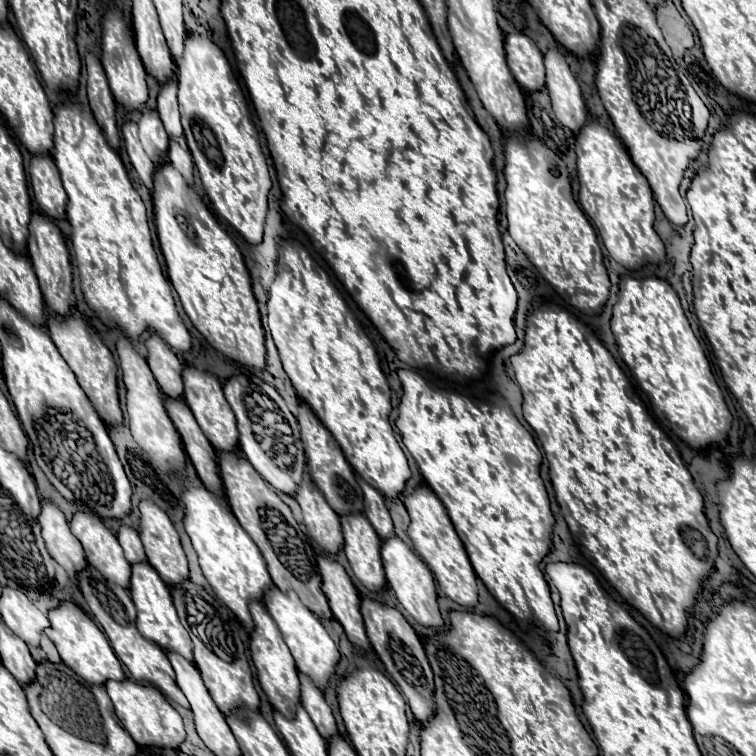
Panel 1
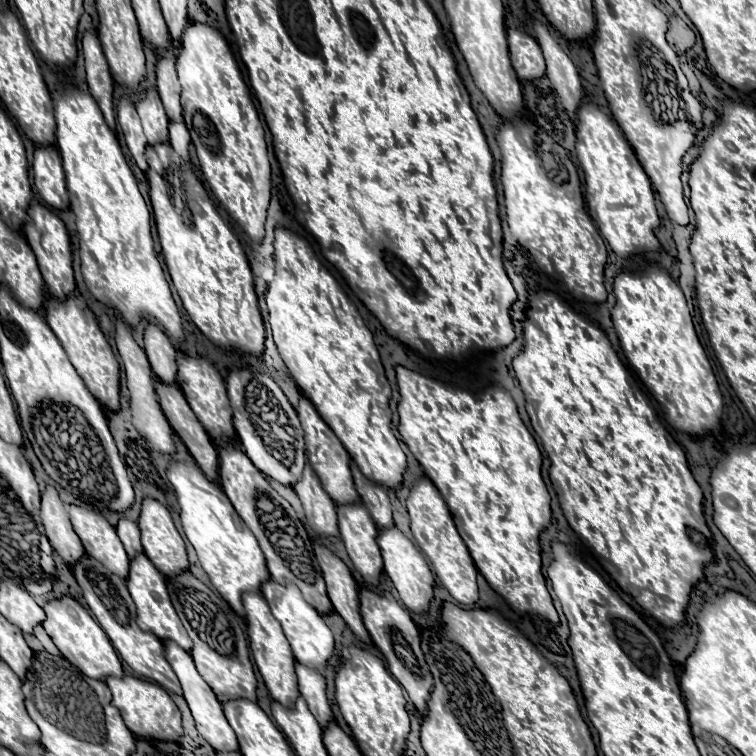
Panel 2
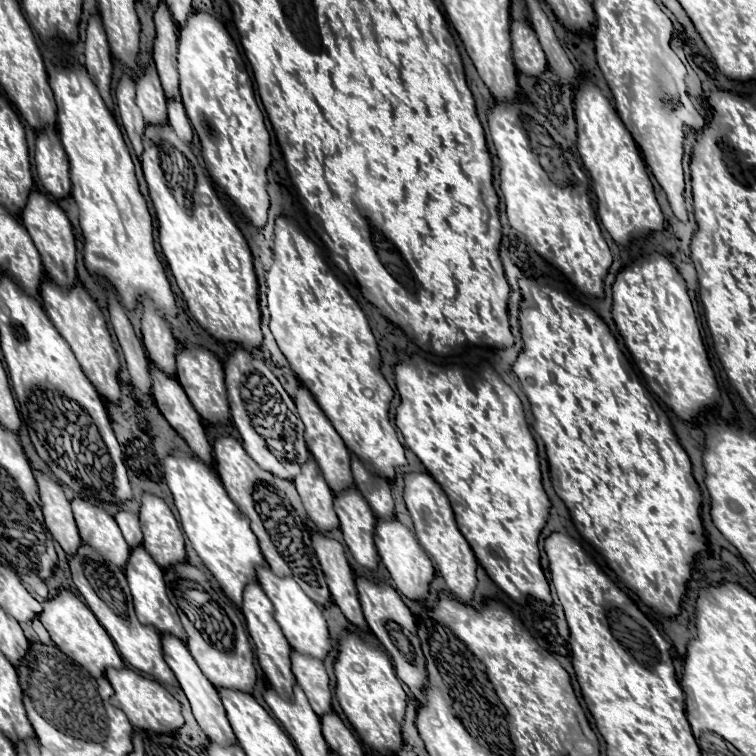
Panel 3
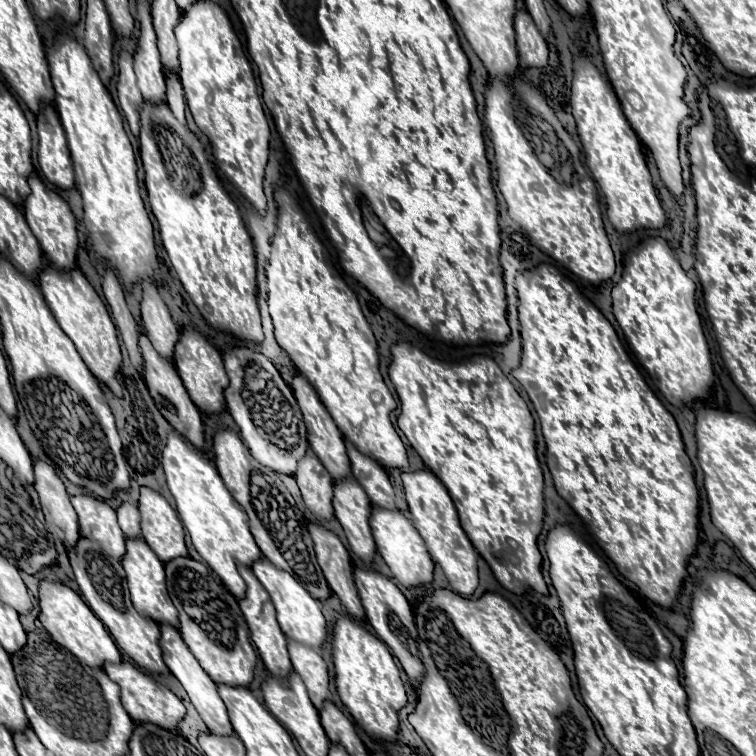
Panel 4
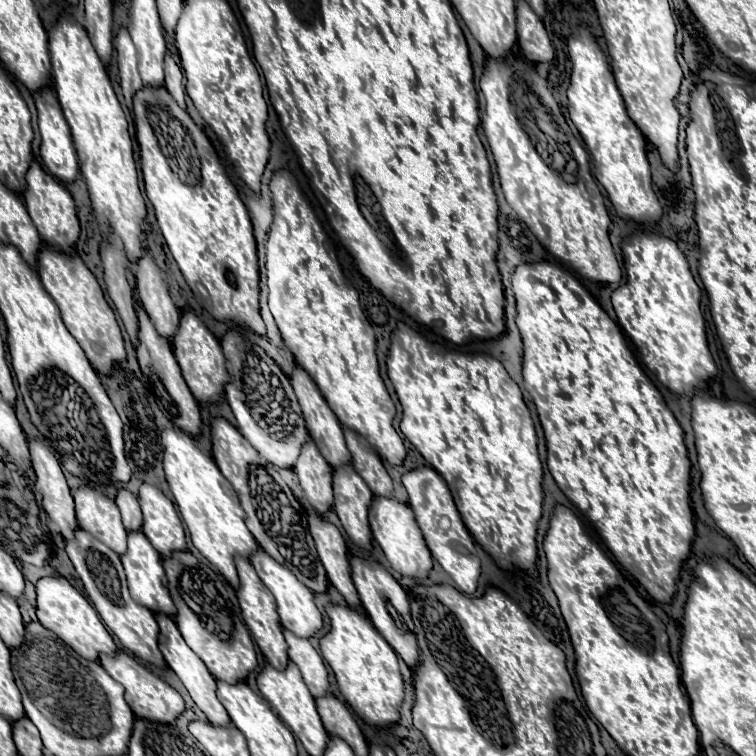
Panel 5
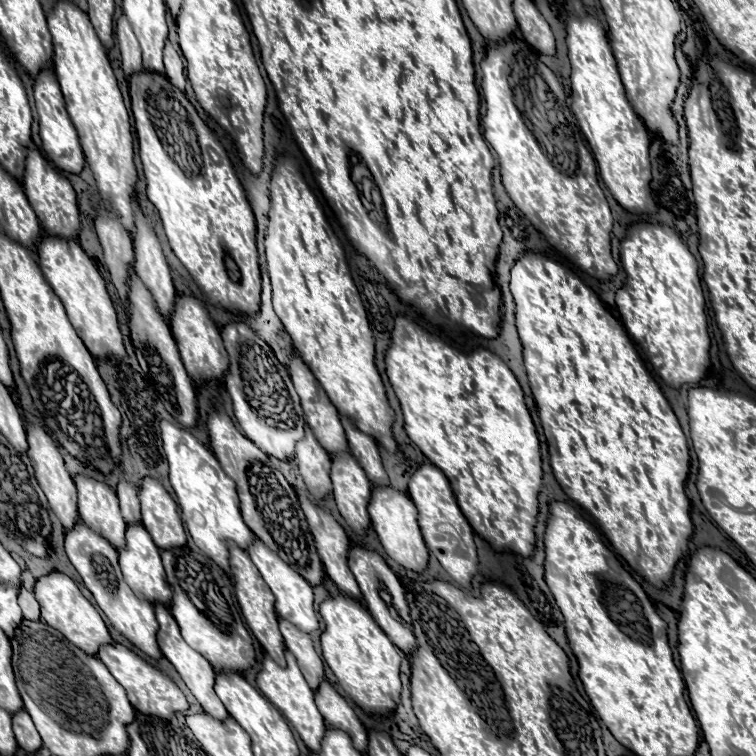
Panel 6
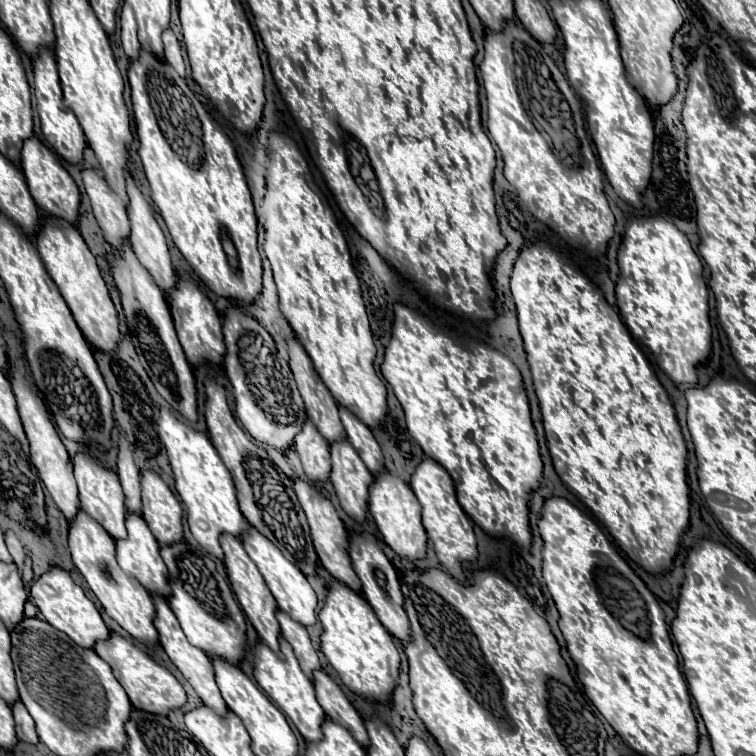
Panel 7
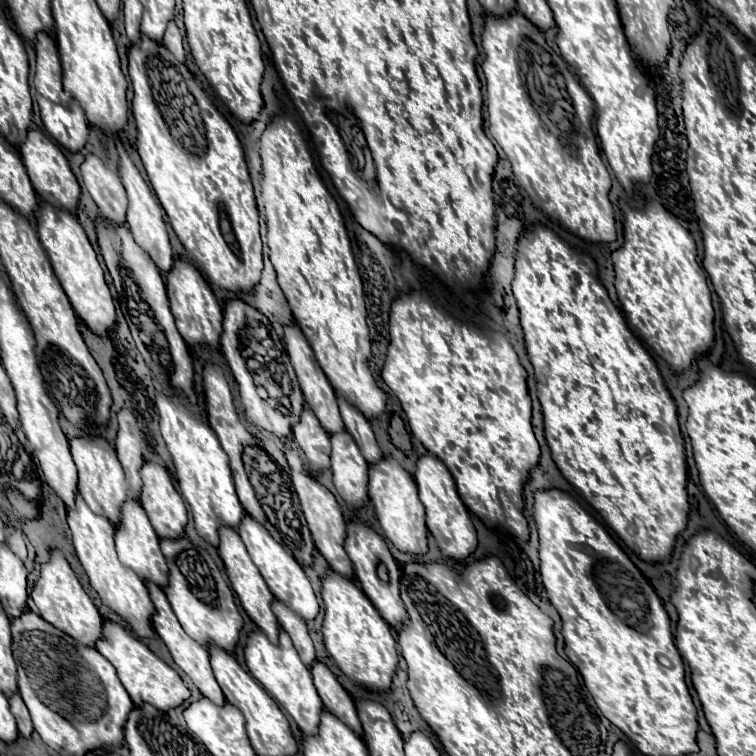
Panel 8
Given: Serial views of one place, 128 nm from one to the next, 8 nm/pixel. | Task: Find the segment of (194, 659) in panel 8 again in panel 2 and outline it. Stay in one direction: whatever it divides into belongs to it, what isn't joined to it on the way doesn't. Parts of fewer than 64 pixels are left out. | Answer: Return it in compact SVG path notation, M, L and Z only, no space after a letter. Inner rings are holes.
M166 640L166 642L164 642L164 650L166 650L166 652L164 652L166 660L170 662L170 666L174 668L176 676L180 678L180 684L182 684L182 690L184 690L184 698L186 698L190 710L192 710L192 716L194 716L194 720L196 720L196 728L198 728L200 736L204 736L204 740L206 740L208 744L212 744L212 748L218 750L218 752L236 752L236 750L238 750L236 734L234 734L234 730L230 728L230 724L226 722L224 712L222 712L222 704L216 700L216 694L212 692L212 688L210 688L210 686L202 680L202 676L198 674L196 666L194 666L194 662L192 662L192 656L190 656L184 648L176 646L176 642L172 642L172 640Z

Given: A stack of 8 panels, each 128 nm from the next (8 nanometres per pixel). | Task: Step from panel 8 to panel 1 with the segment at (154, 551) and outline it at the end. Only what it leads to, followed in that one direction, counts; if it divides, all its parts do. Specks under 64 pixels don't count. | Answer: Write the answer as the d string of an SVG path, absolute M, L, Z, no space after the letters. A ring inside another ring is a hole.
M140 562L140 564L132 566L130 594L132 594L134 606L138 610L136 626L138 626L140 634L144 634L144 638L156 642L158 646L162 646L166 652L168 650L176 650L184 658L192 660L192 640L190 640L186 628L180 624L180 620L176 616L176 608L172 604L170 588L166 586L166 582L158 576L158 572L148 562Z

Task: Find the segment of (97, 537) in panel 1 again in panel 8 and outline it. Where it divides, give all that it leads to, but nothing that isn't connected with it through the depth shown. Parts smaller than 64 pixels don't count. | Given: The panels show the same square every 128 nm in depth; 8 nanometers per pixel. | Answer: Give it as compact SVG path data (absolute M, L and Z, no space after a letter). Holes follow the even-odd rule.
M102 436L72 438L70 446L72 446L74 462L78 466L78 490L80 490L82 498L86 500L86 504L96 514L104 514L110 522L114 522L118 526L120 506L128 498L126 496L128 494L128 484L126 484L126 476L124 476L124 470L122 470L122 464L118 460L118 454L116 454L114 446Z

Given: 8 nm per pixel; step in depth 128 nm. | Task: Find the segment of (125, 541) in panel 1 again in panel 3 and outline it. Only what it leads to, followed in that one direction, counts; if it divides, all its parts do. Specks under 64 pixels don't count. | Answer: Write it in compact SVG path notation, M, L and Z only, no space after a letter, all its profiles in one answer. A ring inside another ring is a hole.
M120 510L116 516L116 522L128 542L130 548L136 548L142 544L142 532L140 532L140 524L138 524L138 516L132 514L132 512L126 512L126 510Z

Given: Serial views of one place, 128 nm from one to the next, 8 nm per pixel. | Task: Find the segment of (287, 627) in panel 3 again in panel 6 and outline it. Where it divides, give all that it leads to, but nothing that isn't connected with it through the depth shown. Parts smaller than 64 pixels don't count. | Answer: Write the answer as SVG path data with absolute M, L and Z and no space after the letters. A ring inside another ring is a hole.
M254 540L252 546L248 546L248 554L252 558L252 562L258 566L262 578L266 580L266 584L270 586L270 590L276 596L276 612L280 618L288 618L288 622L296 622L296 626L300 626L300 630L304 632L312 632L318 630L318 616L314 606L314 594L312 594L312 586L298 574L294 572L274 550L270 550L262 540Z

